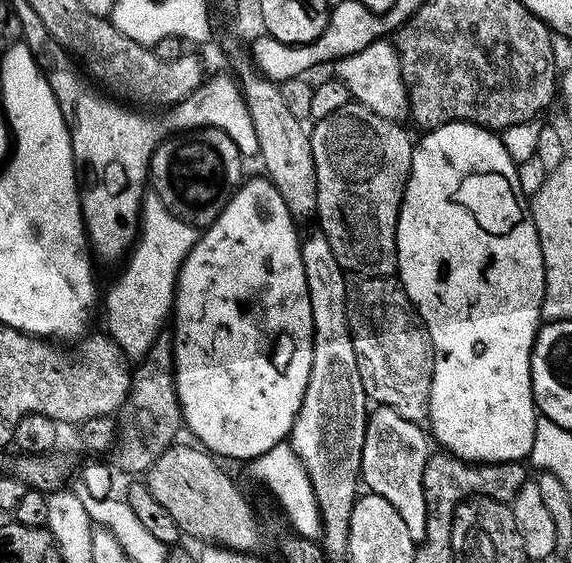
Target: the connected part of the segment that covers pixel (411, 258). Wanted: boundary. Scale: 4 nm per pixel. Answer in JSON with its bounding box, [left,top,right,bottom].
[396,123,545,463]

